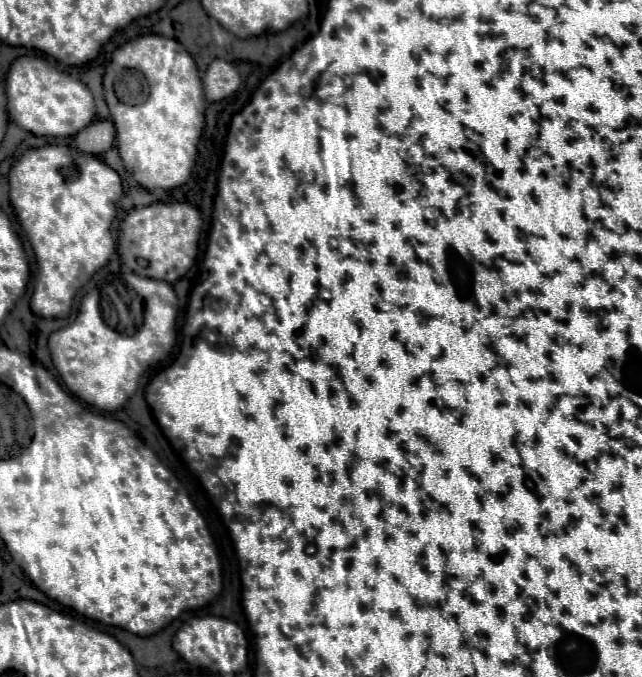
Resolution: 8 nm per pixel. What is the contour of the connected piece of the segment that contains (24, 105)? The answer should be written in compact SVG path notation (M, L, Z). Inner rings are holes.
M17 57L7 75L7 113L25 131L43 137L71 137L95 119L95 101L85 83L49 67L41 57Z

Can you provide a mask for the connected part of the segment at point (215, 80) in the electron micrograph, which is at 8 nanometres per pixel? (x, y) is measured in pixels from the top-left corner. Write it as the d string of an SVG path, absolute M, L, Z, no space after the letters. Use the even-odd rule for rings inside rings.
M223 59L211 61L203 75L205 97L209 101L221 101L221 99L229 97L231 93L237 91L239 83L241 83L241 79L239 79L237 69Z

